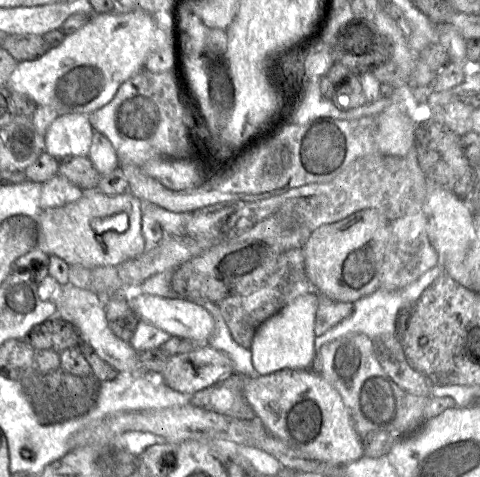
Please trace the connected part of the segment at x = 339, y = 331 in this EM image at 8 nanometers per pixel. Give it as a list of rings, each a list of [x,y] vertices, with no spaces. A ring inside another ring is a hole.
[[[437,265],[429,271],[425,272],[416,281],[402,290],[378,290],[371,295],[356,300],[355,302],[353,302],[353,312],[349,317],[332,327],[324,334],[315,337],[315,351],[320,351],[321,347],[324,344],[350,333],[363,333],[372,340],[382,336],[397,336],[396,317],[398,311],[402,308],[414,308],[423,291],[428,288],[433,283],[433,281],[444,271],[444,265]]]

